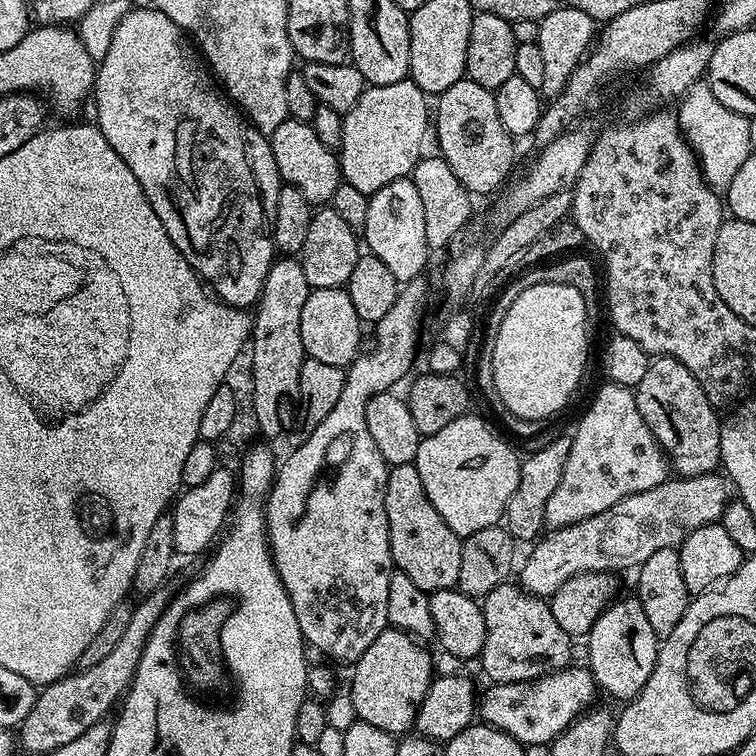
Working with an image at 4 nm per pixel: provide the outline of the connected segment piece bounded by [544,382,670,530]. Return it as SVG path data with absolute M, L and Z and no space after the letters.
M604 382L571 438L570 458L566 458L562 482L558 482L558 490L550 494L550 502L546 502L544 522L549 529L565 528L594 514L602 514L602 510L610 510L614 502L669 479L670 465L654 434L650 434L650 428L642 422L642 414L638 414L633 389Z

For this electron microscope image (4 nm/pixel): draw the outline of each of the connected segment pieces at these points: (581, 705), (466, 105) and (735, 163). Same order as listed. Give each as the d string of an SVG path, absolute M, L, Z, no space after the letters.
M564 666L559 670L552 670L549 674L540 675L537 680L526 682L510 682L509 684L492 684L488 690L481 693L478 700L478 714L481 721L491 725L493 728L501 729L522 745L543 744L545 746L552 743L557 736L562 735L567 728L572 725L579 716L593 707L592 699L598 696L598 685L587 667Z
M465 78L454 82L450 90L439 93L437 100L440 101L434 104L434 136L436 132L436 140L440 143L439 155L469 192L495 193L509 179L507 176L516 160L516 148L512 145L515 144L514 137L498 119L495 91Z
M707 82L690 86L679 99L679 104L680 131L698 157L705 184L713 190L727 189L738 166L742 166L742 162L746 162L746 158L754 152L750 146L749 117L722 106L722 102L714 98L714 90Z

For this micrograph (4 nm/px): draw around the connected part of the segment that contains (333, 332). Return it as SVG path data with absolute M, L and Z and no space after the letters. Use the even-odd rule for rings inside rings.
M347 287L314 288L309 291L306 306L302 306L302 346L307 359L347 369L362 352L360 328L362 321L354 310L354 302L350 302Z

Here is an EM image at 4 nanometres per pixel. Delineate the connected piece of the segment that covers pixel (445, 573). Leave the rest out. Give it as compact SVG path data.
M415 463L394 464L389 467L386 478L386 522L395 571L407 574L423 592L429 594L457 587L458 569L462 563L461 537L457 536L454 530L450 530L450 526L442 522L442 514L434 510L434 502L430 502L426 494L426 486L422 486L422 478L418 474Z

